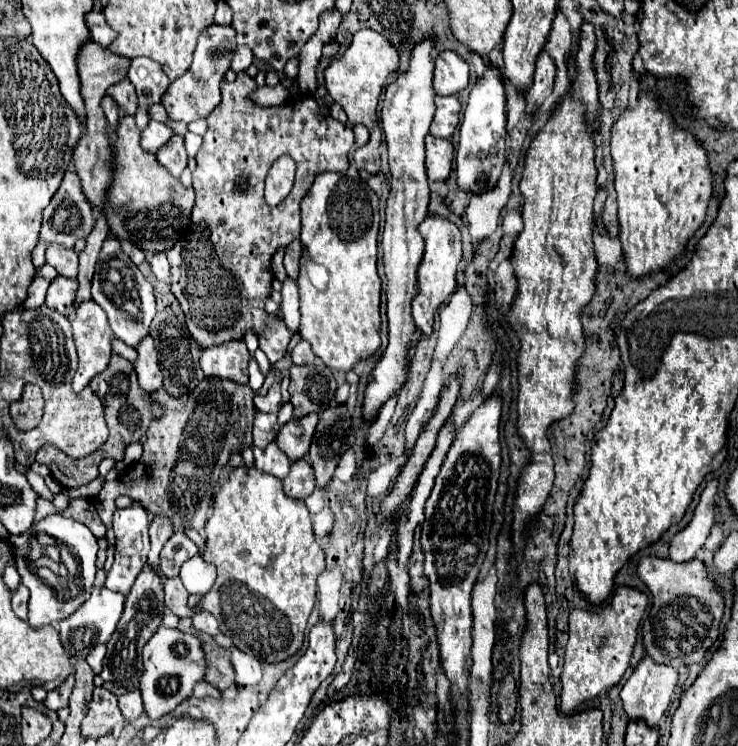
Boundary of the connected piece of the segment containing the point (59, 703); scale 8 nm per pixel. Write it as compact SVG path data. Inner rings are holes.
M69 675L57 689L53 689L47 699L45 699L45 705L53 711L59 711L63 707L67 707L67 701L69 701L69 695L71 695L71 689L73 689L73 675Z

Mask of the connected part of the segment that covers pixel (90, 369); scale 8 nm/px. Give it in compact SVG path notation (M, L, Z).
M83 301L77 305L71 325L79 353L79 369L73 377L73 391L81 391L109 365L115 337L109 329L105 311L93 301Z

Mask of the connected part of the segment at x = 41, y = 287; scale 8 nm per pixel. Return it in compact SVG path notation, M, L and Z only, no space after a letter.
M37 275L33 279L33 283L29 285L29 295L27 295L27 301L23 303L25 309L37 309L45 303L45 293L47 293L47 287L49 287L49 281L41 275Z

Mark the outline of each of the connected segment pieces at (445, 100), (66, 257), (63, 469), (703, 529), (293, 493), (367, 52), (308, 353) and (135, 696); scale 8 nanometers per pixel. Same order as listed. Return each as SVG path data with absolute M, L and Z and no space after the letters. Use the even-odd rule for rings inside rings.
M455 95L449 97L435 97L435 117L431 123L431 135L449 139L459 125L461 103Z
M49 245L47 253L47 263L53 265L59 275L65 277L77 277L77 253L73 249L65 249L63 245Z
M45 447L43 451L39 449L37 453L37 461L41 459L51 469L51 475L67 489L77 489L81 485L87 485L99 475L97 461L93 457L71 459L65 453L57 451L55 447Z
M713 479L705 485L691 523L671 539L671 559L675 563L689 561L697 555L699 549L703 549L705 539L709 537L709 531L715 523L715 495L717 481Z
M305 459L293 461L291 473L283 479L285 495L293 499L305 499L313 493L313 489L315 489L315 477L309 463Z
M361 29L353 35L353 43L351 47L343 53L341 59L335 59L327 71L325 71L325 87L329 91L329 95L333 97L335 103L339 103L343 107L343 111L349 117L351 125L365 125L369 129L369 143L361 149L355 151L355 167L361 171L369 171L369 173L377 173L381 169L379 163L379 145L381 145L381 131L377 125L377 117L375 117L375 109L379 103L379 95L383 91L383 87L387 85L389 77L399 69L399 53L397 49L377 31L371 29Z
M301 339L299 345L291 351L291 359L293 359L295 365L309 365L309 363L313 363L315 355L313 355L313 351L311 351L311 345Z
M135 689L135 691L127 693L125 697L119 697L119 709L121 709L125 721L127 721L127 723L133 723L133 721L143 713L141 693Z

